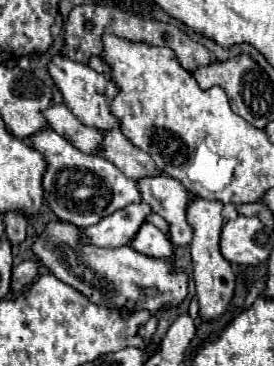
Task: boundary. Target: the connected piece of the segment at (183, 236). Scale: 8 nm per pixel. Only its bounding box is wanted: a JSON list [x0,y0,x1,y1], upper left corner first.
[137,175,193,247]

